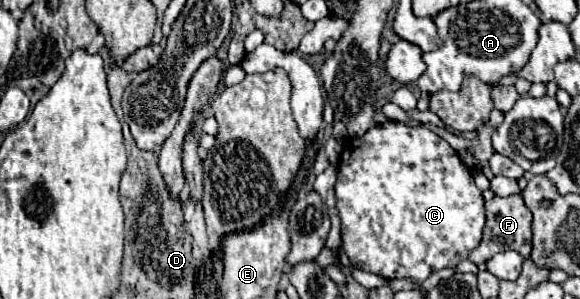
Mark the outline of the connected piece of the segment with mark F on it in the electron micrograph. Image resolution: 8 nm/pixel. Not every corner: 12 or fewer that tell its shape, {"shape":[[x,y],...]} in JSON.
{"shape":[[520,194],[486,200],[480,266],[504,250],[532,252],[532,212]]}

